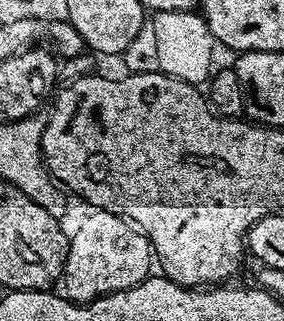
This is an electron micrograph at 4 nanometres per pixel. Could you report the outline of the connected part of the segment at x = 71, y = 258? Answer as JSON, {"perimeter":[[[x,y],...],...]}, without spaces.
{"perimeter":[[[94,208],[89,213],[90,215],[75,228],[74,234],[72,230],[69,235],[70,247],[60,279],[61,293],[69,298],[71,302],[79,304],[89,304],[109,294],[124,292],[151,277],[152,274],[152,270],[150,270],[150,258],[152,262],[150,242],[137,226],[127,222],[118,214],[113,214],[107,210]]]}

